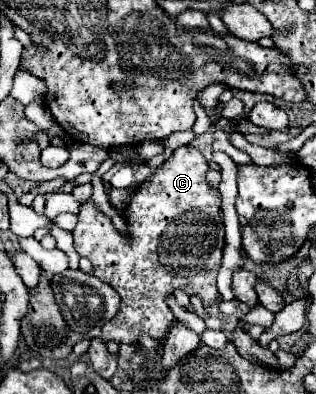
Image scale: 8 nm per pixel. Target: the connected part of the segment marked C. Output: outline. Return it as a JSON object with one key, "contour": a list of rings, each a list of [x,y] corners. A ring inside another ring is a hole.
{"contour":[[[177,148],[173,156],[157,168],[151,180],[133,194],[125,210],[131,238],[121,236],[91,198],[81,204],[79,222],[73,230],[75,250],[89,258],[95,276],[113,286],[121,296],[119,314],[103,326],[105,342],[137,344],[141,332],[161,340],[175,322],[173,312],[165,304],[165,298],[171,296],[175,288],[181,288],[189,296],[199,296],[205,306],[217,304],[219,292],[215,278],[221,264],[221,234],[225,234],[225,228],[221,194],[207,184],[207,170],[209,162],[197,148]]]}

